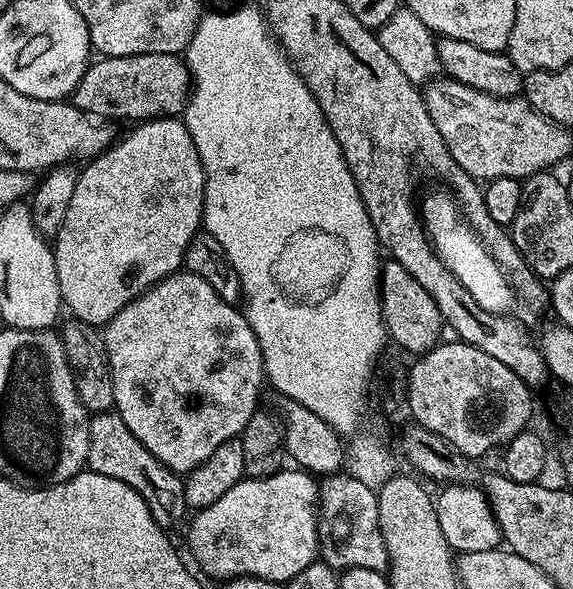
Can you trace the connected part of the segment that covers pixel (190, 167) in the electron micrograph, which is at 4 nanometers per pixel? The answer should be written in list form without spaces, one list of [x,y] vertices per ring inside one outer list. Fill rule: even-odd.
[[[179,117],[153,118],[151,121],[141,121],[133,125],[129,134],[121,133],[113,141],[112,145],[87,163],[88,166],[76,175],[74,184],[74,196],[70,200],[70,208],[66,208],[66,220],[62,220],[60,231],[54,235],[54,253],[56,255],[56,271],[58,272],[58,288],[60,289],[61,303],[66,307],[73,319],[85,322],[87,326],[103,328],[108,321],[126,304],[130,304],[140,294],[146,293],[151,286],[158,284],[166,276],[177,273],[183,267],[186,248],[190,240],[201,229],[202,211],[204,209],[204,169],[198,156],[198,150],[194,148],[194,140],[190,136],[187,126]]]

